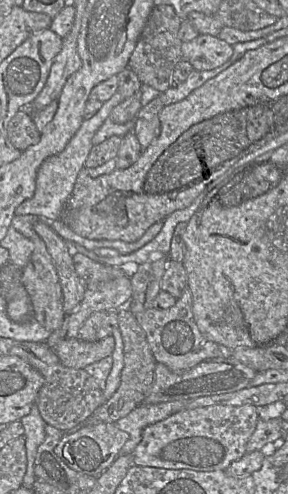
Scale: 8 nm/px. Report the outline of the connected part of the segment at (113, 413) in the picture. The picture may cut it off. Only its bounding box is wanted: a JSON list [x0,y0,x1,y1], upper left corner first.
[86,307,156,426]

